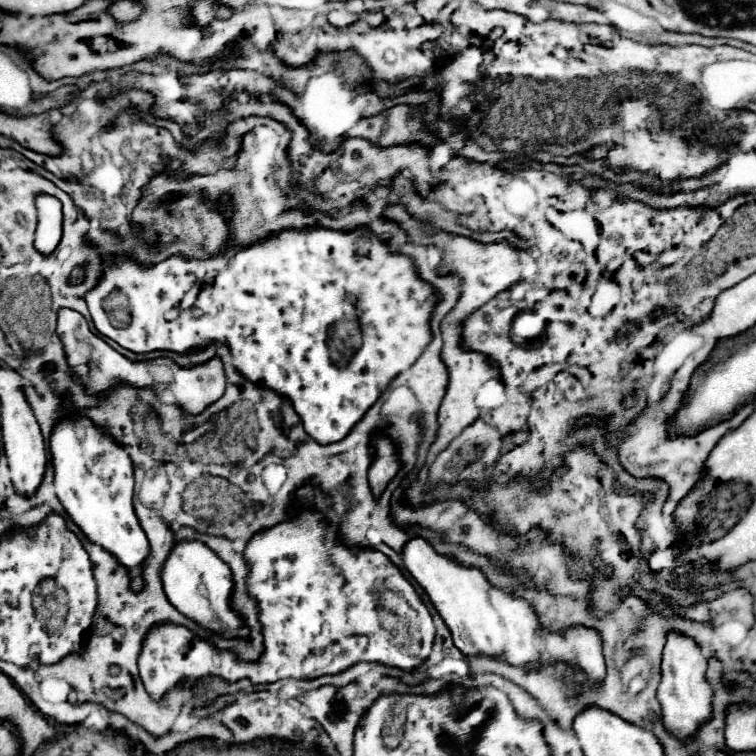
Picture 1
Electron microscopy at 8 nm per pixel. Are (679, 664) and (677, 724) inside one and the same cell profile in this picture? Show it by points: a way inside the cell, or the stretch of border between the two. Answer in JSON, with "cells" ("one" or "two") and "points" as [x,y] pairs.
{"cells":"one","points":[[679,718]]}

